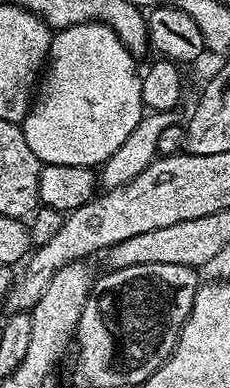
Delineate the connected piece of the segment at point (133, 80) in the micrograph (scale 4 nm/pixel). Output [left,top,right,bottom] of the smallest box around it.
[21,23,145,169]

